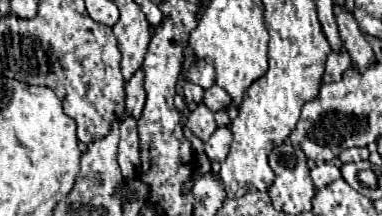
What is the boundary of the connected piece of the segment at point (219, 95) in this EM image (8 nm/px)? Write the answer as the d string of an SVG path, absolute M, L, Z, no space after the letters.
M213 85L205 91L205 97L203 97L203 103L215 113L219 109L225 109L229 103L231 103L231 97L219 87L219 85Z

